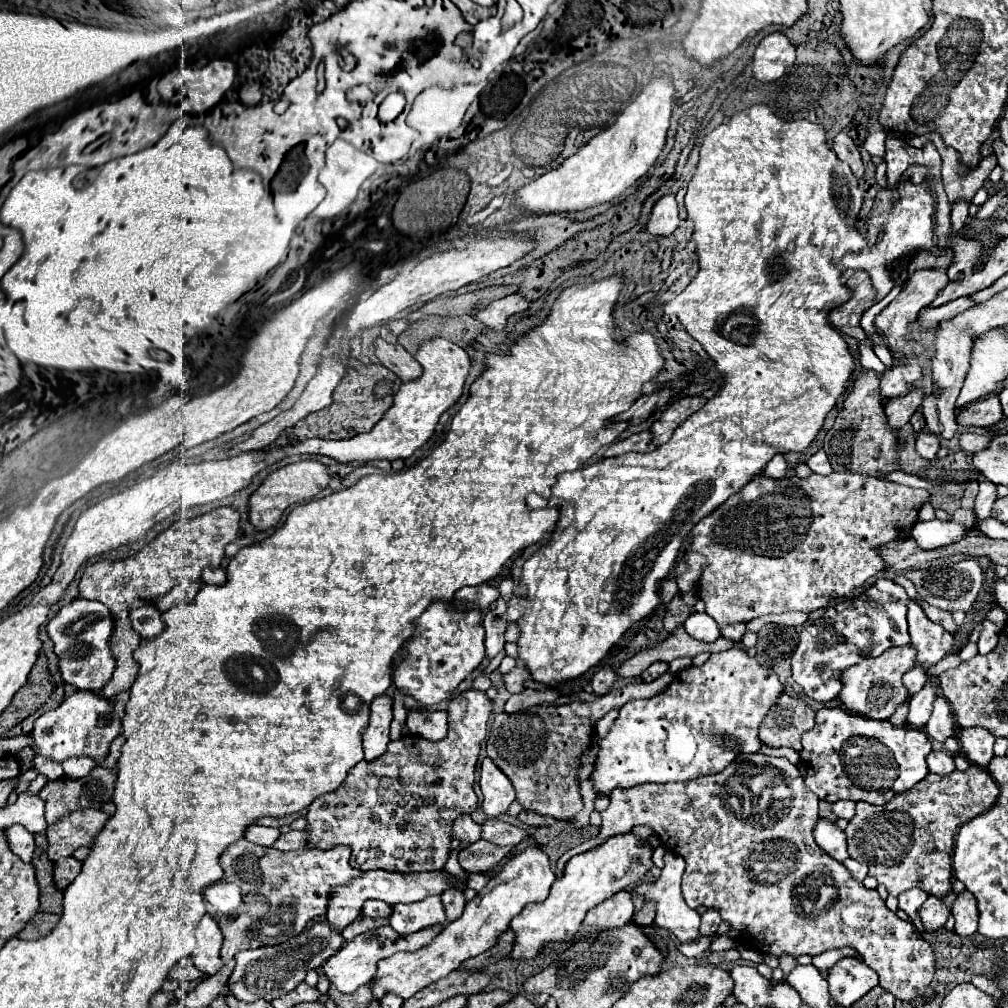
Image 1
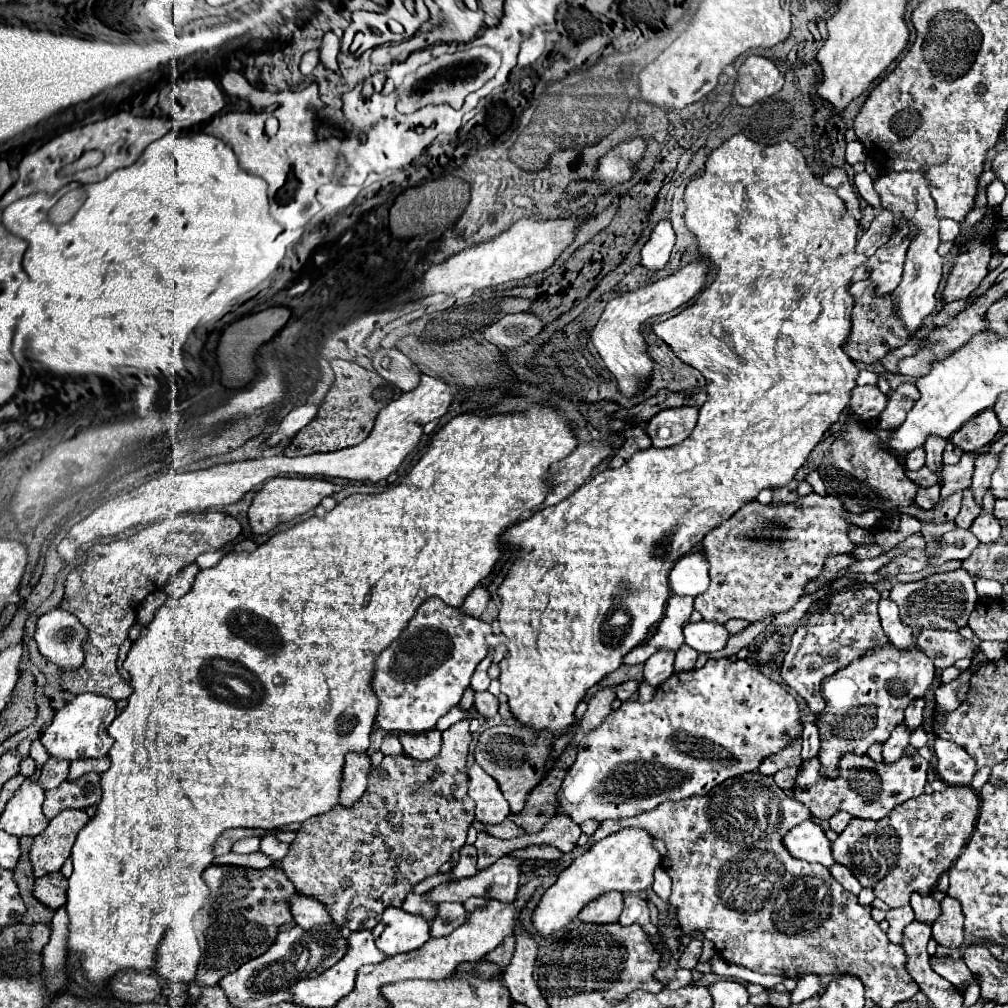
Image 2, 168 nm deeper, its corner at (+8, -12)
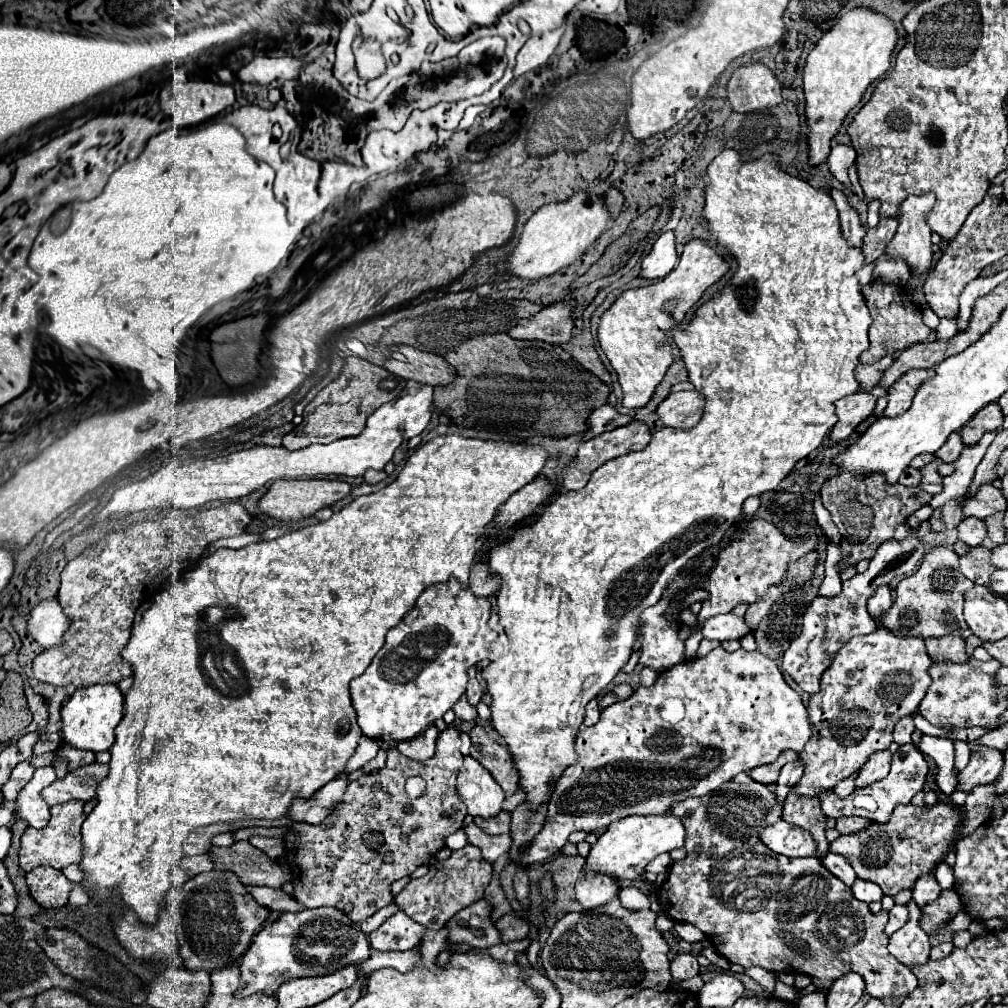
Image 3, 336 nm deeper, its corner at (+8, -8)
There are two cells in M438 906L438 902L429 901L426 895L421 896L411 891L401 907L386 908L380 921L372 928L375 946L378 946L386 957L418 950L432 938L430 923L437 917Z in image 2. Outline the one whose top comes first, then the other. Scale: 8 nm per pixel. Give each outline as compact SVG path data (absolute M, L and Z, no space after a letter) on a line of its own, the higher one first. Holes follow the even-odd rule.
M411 891L401 904L401 909L409 914L416 914L423 917L426 922L431 923L438 912L438 902L429 901L426 895L419 895Z
M400 907L386 908L372 934L375 946L386 957L418 950L432 938L429 922Z

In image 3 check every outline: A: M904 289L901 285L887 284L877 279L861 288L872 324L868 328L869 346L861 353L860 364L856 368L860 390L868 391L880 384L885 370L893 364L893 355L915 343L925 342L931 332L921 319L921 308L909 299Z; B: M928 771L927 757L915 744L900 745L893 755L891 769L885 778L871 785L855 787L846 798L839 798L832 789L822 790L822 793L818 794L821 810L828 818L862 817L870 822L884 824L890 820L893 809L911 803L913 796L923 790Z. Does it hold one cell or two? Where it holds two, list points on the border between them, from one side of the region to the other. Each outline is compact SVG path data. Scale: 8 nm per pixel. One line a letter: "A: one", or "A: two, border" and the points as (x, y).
A: two, border (893, 354), (888, 353), (871, 363), (860, 363)
B: one

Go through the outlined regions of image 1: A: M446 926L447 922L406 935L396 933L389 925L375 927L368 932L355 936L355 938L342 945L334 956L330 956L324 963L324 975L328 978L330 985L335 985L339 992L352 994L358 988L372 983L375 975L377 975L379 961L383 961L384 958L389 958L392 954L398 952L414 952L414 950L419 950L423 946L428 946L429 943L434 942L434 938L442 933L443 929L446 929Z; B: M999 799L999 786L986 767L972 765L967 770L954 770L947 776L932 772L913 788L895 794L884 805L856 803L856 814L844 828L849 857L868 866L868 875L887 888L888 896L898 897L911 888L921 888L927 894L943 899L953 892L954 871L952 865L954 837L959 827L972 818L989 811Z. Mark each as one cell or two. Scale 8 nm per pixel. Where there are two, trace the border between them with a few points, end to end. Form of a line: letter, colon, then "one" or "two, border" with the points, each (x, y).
A: one
B: one

